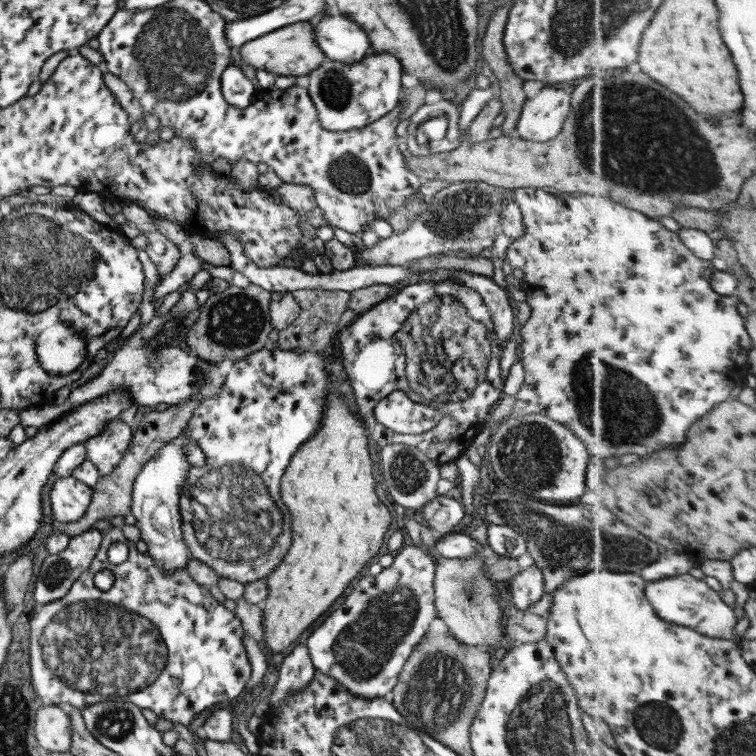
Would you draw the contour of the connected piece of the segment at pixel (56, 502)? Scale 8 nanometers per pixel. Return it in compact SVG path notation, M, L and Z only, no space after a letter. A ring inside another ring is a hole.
M61 477L49 490L51 516L56 523L75 522L83 516L93 490L76 478Z

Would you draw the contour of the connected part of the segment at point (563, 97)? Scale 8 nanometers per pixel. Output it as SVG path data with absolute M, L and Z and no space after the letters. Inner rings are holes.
M566 86L542 87L533 98L524 100L514 135L533 142L546 142L557 136L569 114L569 98Z

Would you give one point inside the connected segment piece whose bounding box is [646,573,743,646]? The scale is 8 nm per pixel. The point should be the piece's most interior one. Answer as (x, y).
(683, 600)

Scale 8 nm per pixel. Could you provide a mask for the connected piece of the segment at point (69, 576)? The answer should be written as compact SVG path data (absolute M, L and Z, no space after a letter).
M91 526L85 532L69 538L69 542L63 550L57 551L55 554L49 553L41 562L41 567L37 572L37 579L33 584L33 600L44 605L63 598L79 575L89 568L89 564L95 558L97 548L99 548L102 535L102 532Z

